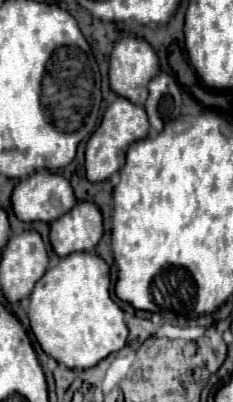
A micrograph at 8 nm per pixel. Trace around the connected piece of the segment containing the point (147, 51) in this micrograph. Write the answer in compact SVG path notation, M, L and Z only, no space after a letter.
M126 36L114 44L110 54L110 86L118 96L144 106L148 82L158 72L158 56L144 38Z

